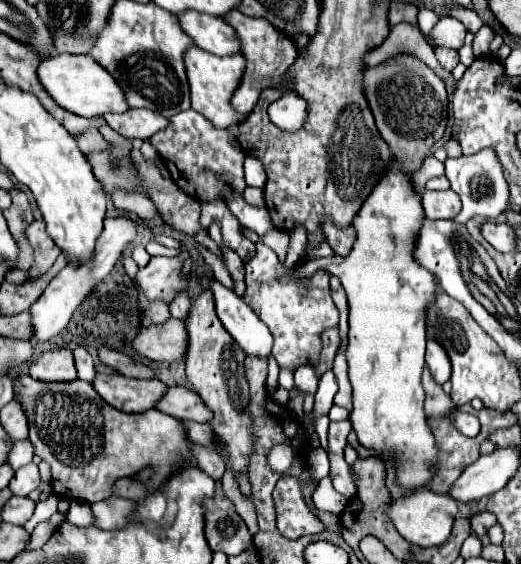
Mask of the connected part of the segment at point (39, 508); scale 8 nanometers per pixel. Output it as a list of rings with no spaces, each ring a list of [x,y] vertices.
[[[50,495],[50,499],[46,499],[46,501],[40,501],[40,503],[36,505],[34,515],[26,521],[24,529],[26,529],[28,533],[32,533],[32,531],[36,529],[36,525],[38,525],[38,523],[48,521],[48,519],[56,513],[56,505],[58,505],[58,497],[56,497],[56,495]]]

